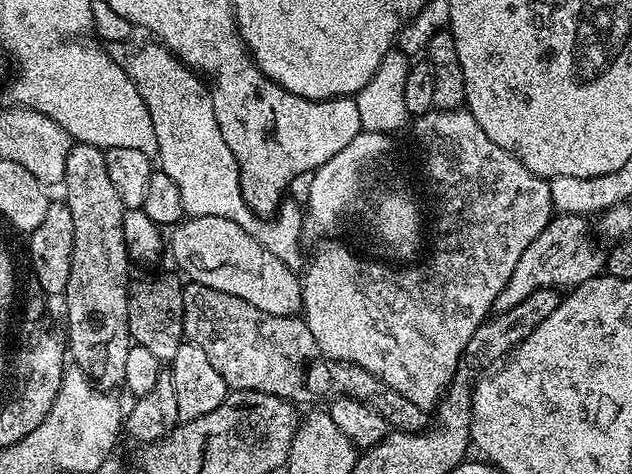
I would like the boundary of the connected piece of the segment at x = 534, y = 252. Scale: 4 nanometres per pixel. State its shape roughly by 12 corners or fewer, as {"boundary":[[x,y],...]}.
{"boundary":[[580,214],[527,244],[493,314],[598,277],[607,254]]}

